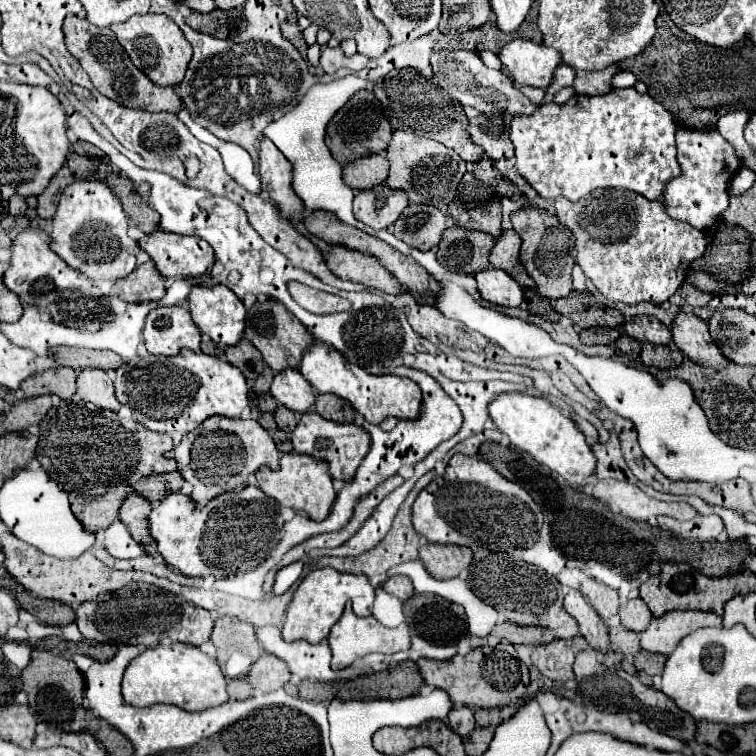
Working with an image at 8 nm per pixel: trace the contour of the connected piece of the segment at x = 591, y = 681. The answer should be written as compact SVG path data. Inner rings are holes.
M593 648L581 650L575 658L573 666L575 678L577 678L577 694L583 700L587 708L599 708L609 712L625 712L633 722L645 722L649 728L657 732L665 732L667 736L673 736L681 742L691 742L695 736L695 720L677 708L677 704L665 696L663 692L649 688L641 684L635 676L627 674L621 668L607 668L597 660L597 652Z

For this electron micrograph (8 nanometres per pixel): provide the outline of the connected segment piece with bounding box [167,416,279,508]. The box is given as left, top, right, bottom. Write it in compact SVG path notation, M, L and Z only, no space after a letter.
M213 416L209 420L205 420L203 424L199 424L193 432L189 432L183 440L183 446L175 448L175 454L169 454L169 458L173 458L177 462L177 470L181 472L181 476L193 484L193 492L191 498L197 504L197 508L203 508L203 504L209 504L209 500L213 500L215 496L223 494L223 492L233 492L239 488L247 486L247 476L257 472L261 466L269 466L271 470L279 468L279 452L277 446L271 438L271 434L257 422L257 420L231 420L225 416Z

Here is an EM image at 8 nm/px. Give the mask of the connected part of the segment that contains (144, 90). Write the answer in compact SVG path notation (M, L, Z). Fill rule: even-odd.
M69 14L63 22L63 34L67 50L79 60L83 70L89 74L89 80L103 96L115 100L125 108L141 108L147 112L177 114L181 110L181 96L177 96L173 88L161 88L153 84L141 70L137 70L109 28L97 28L89 24L87 18Z

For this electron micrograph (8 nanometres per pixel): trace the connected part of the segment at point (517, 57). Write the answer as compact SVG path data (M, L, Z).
M513 40L499 52L509 76L519 84L547 88L553 82L553 74L559 68L561 54L555 48L535 44L531 40Z

